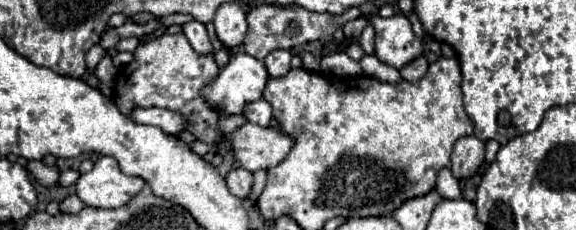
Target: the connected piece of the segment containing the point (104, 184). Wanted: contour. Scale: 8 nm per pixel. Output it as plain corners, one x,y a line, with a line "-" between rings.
98,157
90,173
80,175
76,195
90,207
116,209
136,197
146,185
140,177
124,175
114,157

